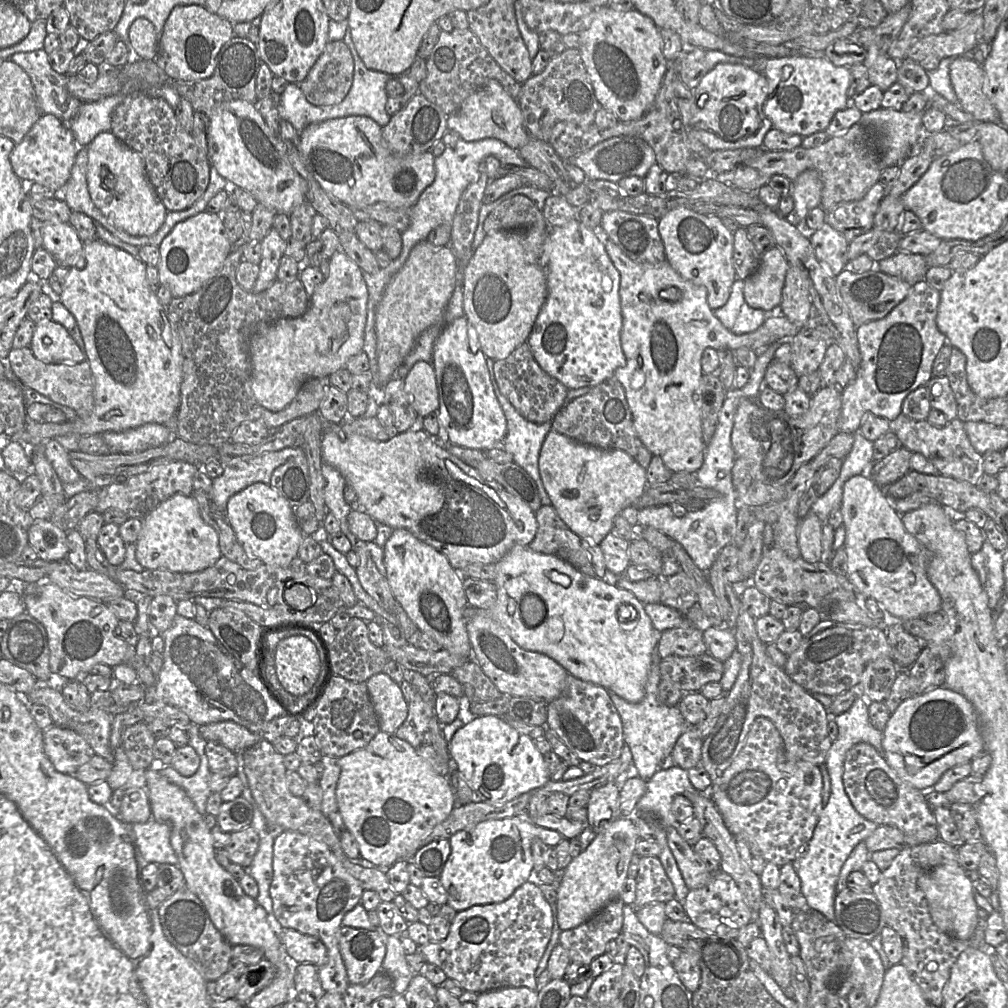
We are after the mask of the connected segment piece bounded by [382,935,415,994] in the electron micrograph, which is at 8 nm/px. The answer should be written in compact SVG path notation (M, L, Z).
M395 935L386 937L386 954L382 970L393 979L394 993L404 994L415 973L407 965L400 937Z

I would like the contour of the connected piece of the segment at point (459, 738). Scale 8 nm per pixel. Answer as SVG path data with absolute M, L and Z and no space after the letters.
M475 716L455 732L449 742L449 753L473 791L474 802L504 804L524 793L536 791L551 780L535 741L519 733L500 716Z

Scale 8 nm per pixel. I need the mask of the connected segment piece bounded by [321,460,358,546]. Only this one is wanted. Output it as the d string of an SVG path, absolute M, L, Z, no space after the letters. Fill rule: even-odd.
M323 460L321 469L325 479L324 499L328 511L339 520L341 532L347 536L354 546L358 538L350 531L348 526L347 517L352 509L344 498L345 478L336 468L323 462Z

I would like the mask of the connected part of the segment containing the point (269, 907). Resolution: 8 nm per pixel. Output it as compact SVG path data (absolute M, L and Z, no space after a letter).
M242 753L235 754L238 755L238 768L236 775L242 782L242 796L251 805L253 811L251 826L259 836L259 846L256 855L254 856L250 866L245 869L257 882L259 888L259 893L256 898L257 903L267 911L271 918L271 922L277 924L273 915L273 901L269 892L273 879L273 844L275 837L268 832L266 819L252 796L244 772Z

